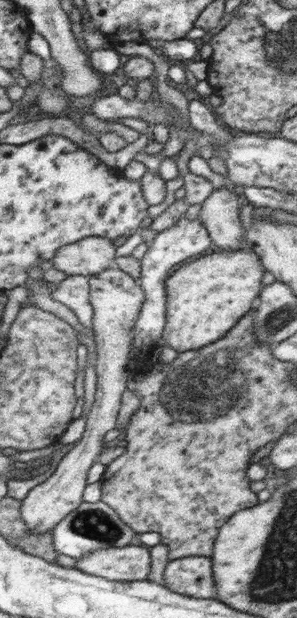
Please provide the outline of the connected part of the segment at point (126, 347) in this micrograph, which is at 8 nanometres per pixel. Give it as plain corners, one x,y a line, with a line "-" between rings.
107,268
103,272
89,276
89,285
97,351
95,401
79,442
61,458
53,474
33,487
22,500
22,515
33,534
53,530
65,516
81,505
87,485
87,473
103,449
105,433
116,427
123,394
127,388
131,370
127,355
133,342
132,327
137,322
139,310
145,301
145,293
137,279
120,269

